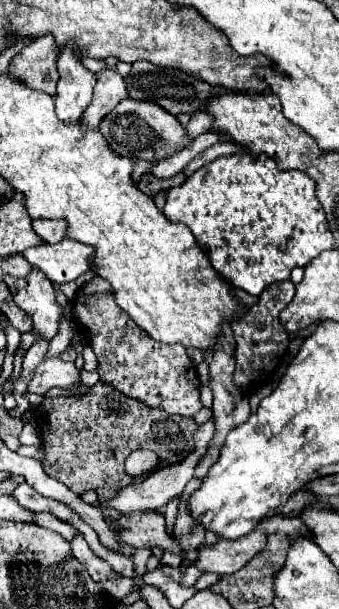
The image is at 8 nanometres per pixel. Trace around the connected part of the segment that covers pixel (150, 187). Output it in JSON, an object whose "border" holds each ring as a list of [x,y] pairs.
{"border":[[[144,174],[142,180],[140,180],[140,184],[138,184],[138,188],[140,188],[144,194],[148,194],[148,196],[154,198],[158,192],[164,192],[164,190],[168,190],[168,188],[180,186],[180,184],[184,184],[184,182],[186,182],[186,174],[176,174],[176,176],[166,178],[166,180],[160,180],[160,178],[152,176],[152,174]]]}

